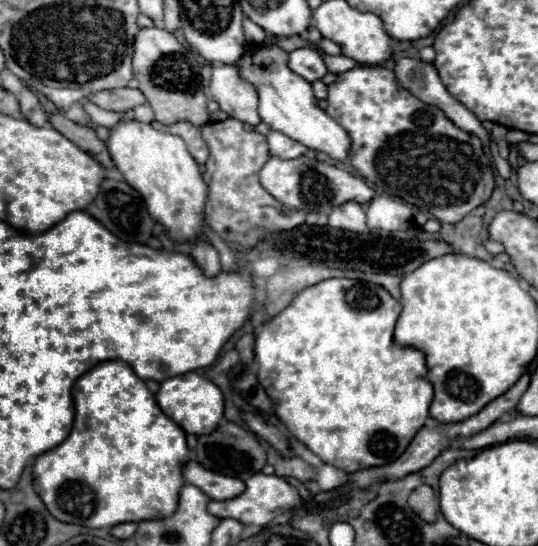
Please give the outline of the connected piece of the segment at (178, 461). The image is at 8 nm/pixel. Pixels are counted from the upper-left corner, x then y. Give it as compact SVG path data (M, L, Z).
M121 360L101 362L73 384L73 402L75 424L71 434L63 444L41 454L33 464L35 492L51 516L59 522L87 528L113 528L123 522L151 520L151 516L171 516L175 504L179 504L179 492L185 486L183 468L191 456L185 432L161 412L145 382Z

